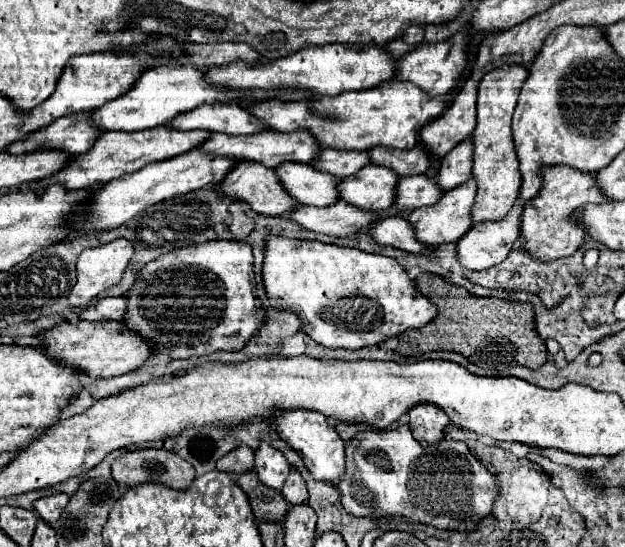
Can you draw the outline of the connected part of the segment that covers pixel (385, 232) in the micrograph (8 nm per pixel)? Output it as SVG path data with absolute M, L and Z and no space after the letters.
M385 217L373 223L373 229L369 229L369 235L381 245L391 245L415 255L429 255L433 251L433 247L421 245L421 241L417 241L413 227L405 217Z

